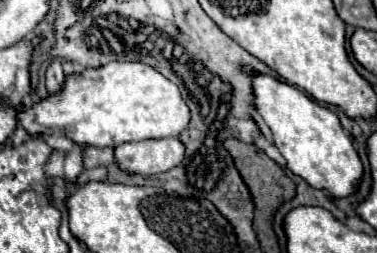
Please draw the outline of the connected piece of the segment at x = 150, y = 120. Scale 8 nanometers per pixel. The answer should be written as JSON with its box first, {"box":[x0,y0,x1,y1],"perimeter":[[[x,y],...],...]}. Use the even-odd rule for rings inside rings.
{"box":[25,63,189,147],"perimeter":[[[107,63],[99,69],[83,69],[77,75],[65,77],[65,89],[61,95],[49,97],[33,107],[33,129],[25,129],[27,133],[51,133],[65,135],[73,143],[93,145],[93,147],[117,147],[127,141],[143,141],[143,139],[163,139],[177,137],[189,125],[189,107],[181,97],[179,87],[169,81],[165,75],[149,67],[147,63]]]}

